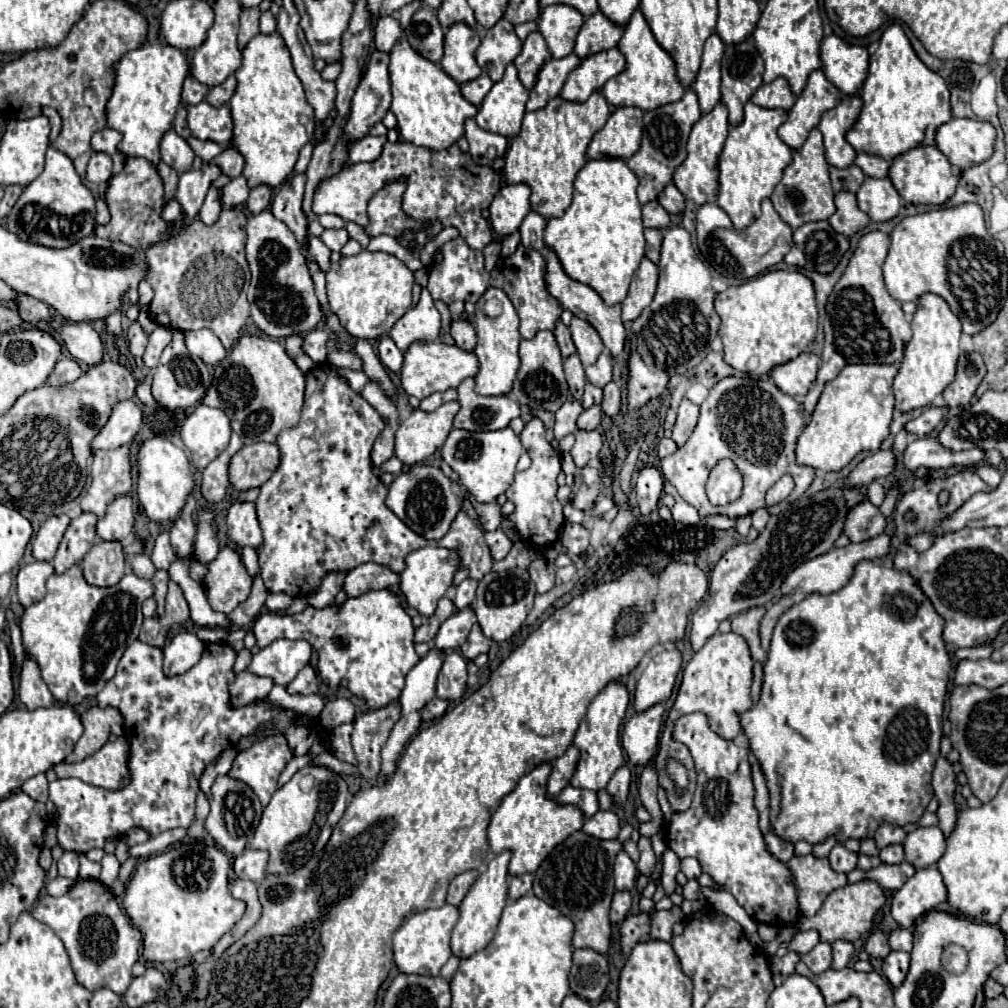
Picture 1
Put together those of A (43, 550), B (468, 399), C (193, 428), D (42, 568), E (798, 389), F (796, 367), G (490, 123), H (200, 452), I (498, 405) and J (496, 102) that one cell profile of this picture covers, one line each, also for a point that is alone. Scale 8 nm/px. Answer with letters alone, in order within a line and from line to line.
A
B I
C H
D
E F
G J

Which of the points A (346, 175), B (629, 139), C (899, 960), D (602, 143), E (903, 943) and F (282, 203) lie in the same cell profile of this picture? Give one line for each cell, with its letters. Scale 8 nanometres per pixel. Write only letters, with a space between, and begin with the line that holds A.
A
B D
C
E
F

